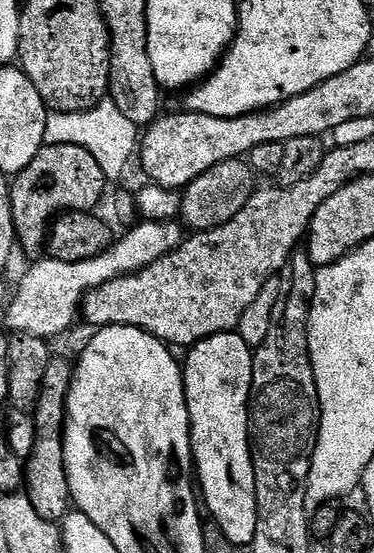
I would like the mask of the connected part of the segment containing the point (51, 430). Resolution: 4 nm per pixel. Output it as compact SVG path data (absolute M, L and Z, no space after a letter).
M49 358L46 377L42 381L40 400L34 408L36 421L36 448L26 460L26 494L43 519L60 521L73 506L70 481L66 473L66 453L64 452L64 424L68 394L72 388L73 360Z

